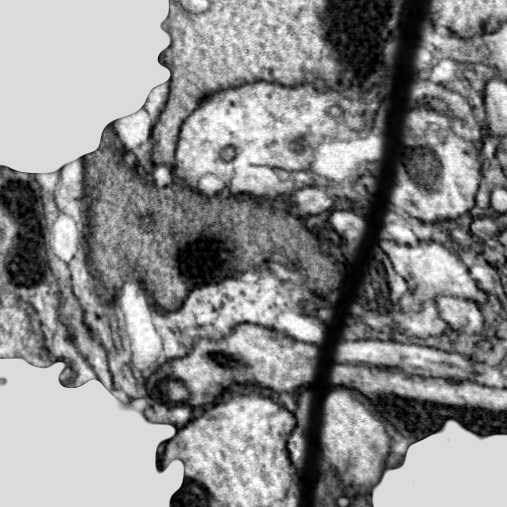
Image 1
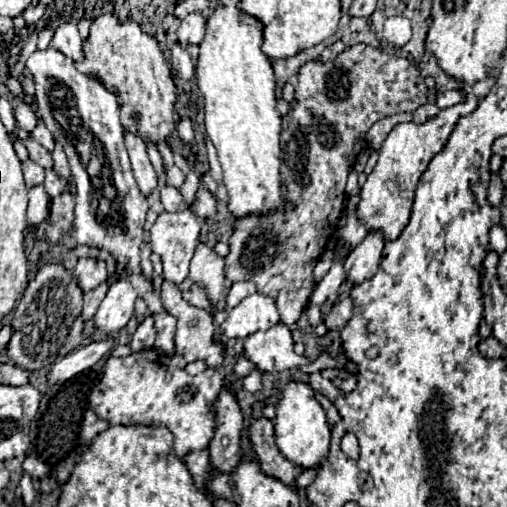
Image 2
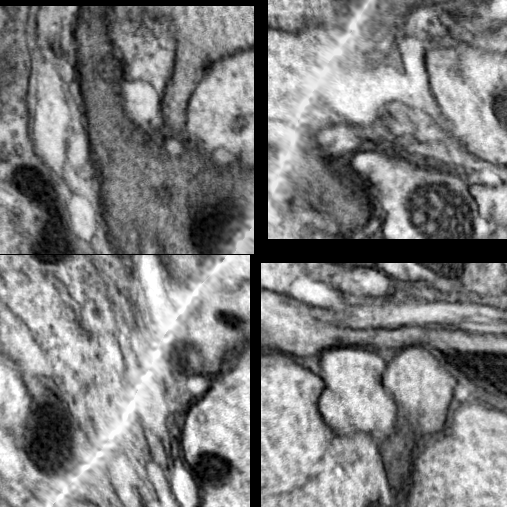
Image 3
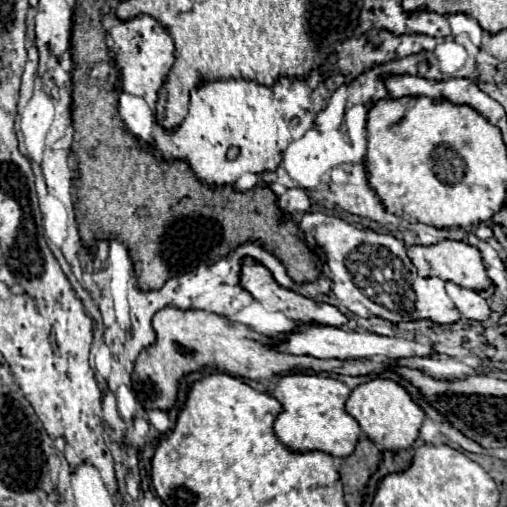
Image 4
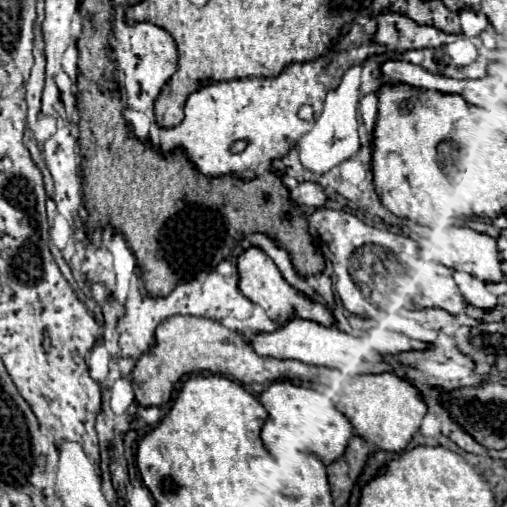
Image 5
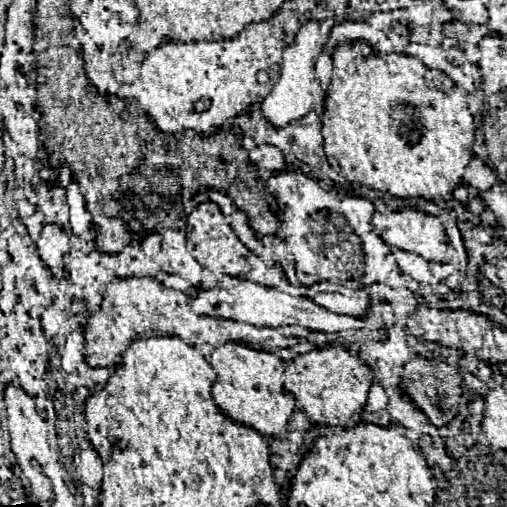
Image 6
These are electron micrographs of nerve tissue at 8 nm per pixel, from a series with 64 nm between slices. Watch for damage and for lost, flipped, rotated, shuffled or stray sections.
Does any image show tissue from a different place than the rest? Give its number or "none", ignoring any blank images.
2

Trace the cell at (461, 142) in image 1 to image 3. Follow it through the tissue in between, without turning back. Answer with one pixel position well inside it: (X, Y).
(506, 109)

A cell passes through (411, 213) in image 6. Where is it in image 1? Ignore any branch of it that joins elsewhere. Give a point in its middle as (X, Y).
(433, 270)

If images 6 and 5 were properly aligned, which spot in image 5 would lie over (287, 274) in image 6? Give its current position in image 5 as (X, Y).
(335, 309)

